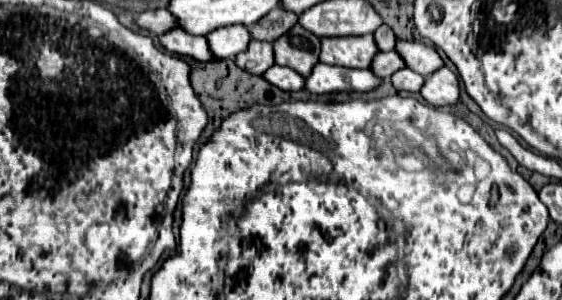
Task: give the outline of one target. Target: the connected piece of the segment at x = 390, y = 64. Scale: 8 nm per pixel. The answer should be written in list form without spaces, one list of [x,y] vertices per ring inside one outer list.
[[[395,50],[393,52],[379,52],[371,64],[371,70],[381,78],[389,78],[401,68],[405,68],[405,60]]]

